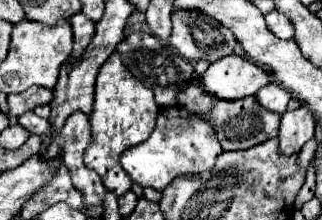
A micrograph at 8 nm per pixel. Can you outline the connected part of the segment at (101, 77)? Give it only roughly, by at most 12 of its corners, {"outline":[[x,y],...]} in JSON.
{"outline":[[114,51],[96,77],[84,163],[116,195],[124,149],[146,141],[160,107]]}

